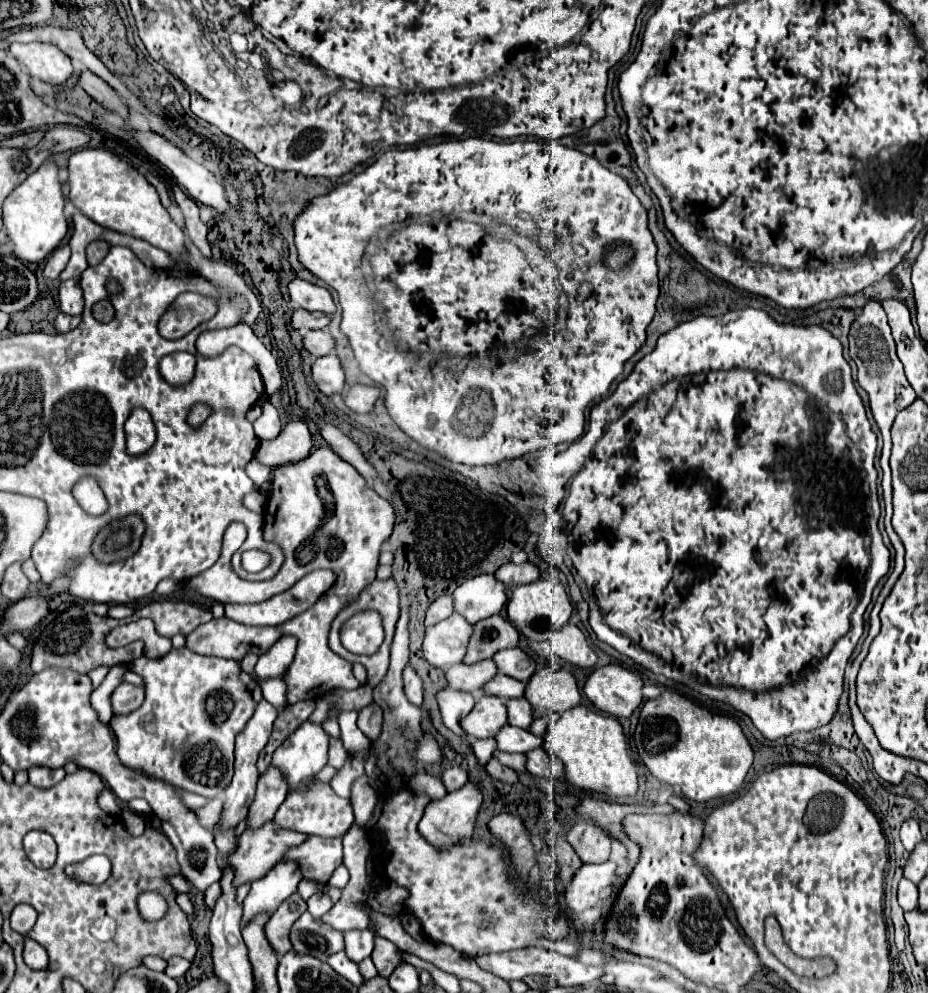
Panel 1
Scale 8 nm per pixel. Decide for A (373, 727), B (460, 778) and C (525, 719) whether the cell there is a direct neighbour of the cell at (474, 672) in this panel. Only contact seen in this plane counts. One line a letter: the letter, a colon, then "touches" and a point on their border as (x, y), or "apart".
A: apart
B: apart
C: apart

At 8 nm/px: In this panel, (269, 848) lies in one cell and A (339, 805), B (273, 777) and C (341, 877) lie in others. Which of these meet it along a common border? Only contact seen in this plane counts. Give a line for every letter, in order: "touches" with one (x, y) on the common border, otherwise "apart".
A: touches (288, 829)
B: touches (261, 826)
C: apart

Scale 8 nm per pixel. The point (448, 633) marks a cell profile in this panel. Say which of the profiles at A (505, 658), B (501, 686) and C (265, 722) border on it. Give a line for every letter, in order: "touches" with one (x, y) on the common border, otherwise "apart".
A: apart
B: apart
C: apart

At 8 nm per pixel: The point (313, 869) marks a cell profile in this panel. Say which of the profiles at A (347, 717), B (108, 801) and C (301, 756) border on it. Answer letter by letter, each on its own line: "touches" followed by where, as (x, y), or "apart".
A: apart
B: apart
C: apart

